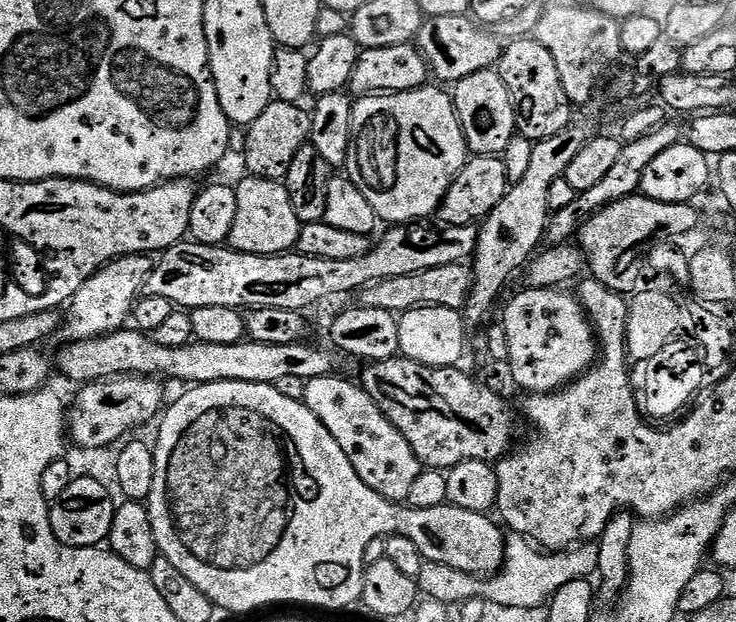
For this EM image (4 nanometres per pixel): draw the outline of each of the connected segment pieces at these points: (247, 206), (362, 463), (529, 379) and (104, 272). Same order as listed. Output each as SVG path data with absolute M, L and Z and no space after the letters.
M251 174L245 175L241 184L235 185L238 198L238 215L234 218L234 230L230 230L226 244L236 252L279 256L296 248L302 227L298 214L290 202L290 194L283 183L267 180Z
M339 374L314 378L306 383L304 404L330 430L334 442L342 446L346 458L354 466L358 478L374 490L385 502L407 501L410 489L422 470L420 459L414 454L410 442L394 425L390 418L366 394L366 390L359 383L351 384L343 380Z
M525 287L524 292L520 292L512 301L508 304L508 309L504 312L502 317L502 323L506 330L506 336L508 338L508 358L506 361L507 367L512 367L512 376L516 379L516 384L520 388L525 388L525 393L539 394L542 392L559 392L561 388L572 383L579 376L583 376L598 359L598 337L596 335L596 329L592 327L591 320L588 319L588 313L584 311L584 307L580 305L579 299L575 295L572 296L571 291L561 290L558 288L551 288L550 290L534 290L530 287Z
M151 255L123 256L111 260L106 267L93 274L85 284L79 285L72 296L72 313L66 316L66 332L69 341L99 340L111 332L119 332L129 323L132 309L144 292L144 284L150 278L154 260Z

